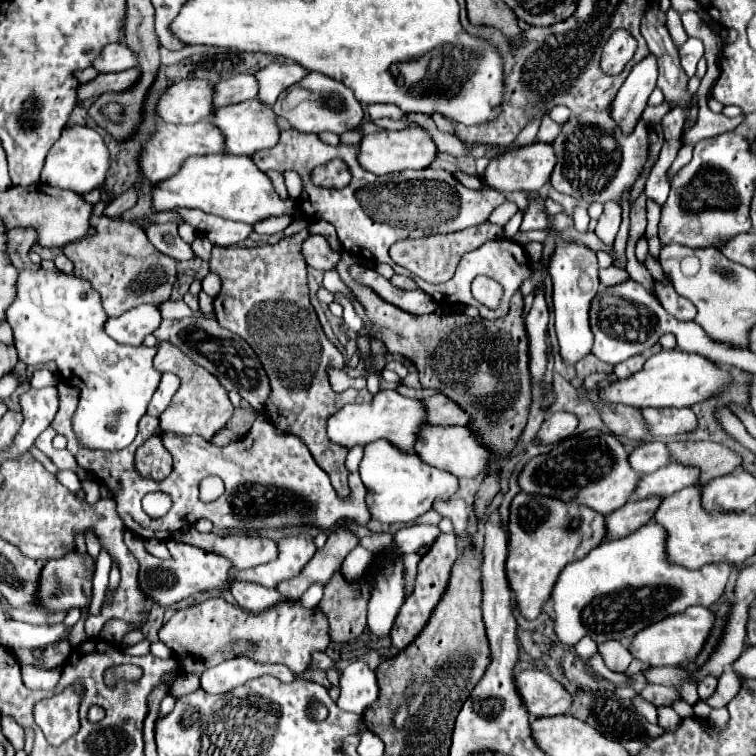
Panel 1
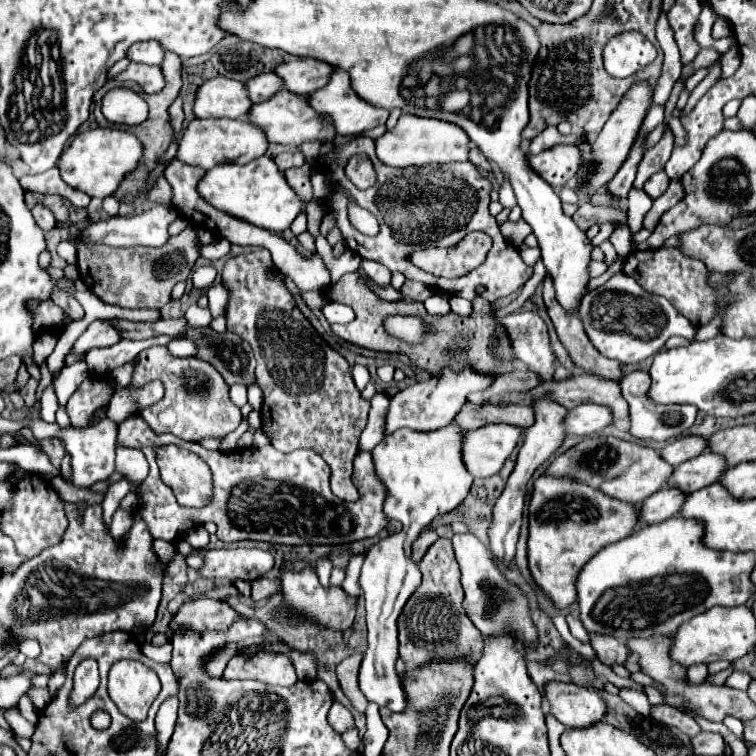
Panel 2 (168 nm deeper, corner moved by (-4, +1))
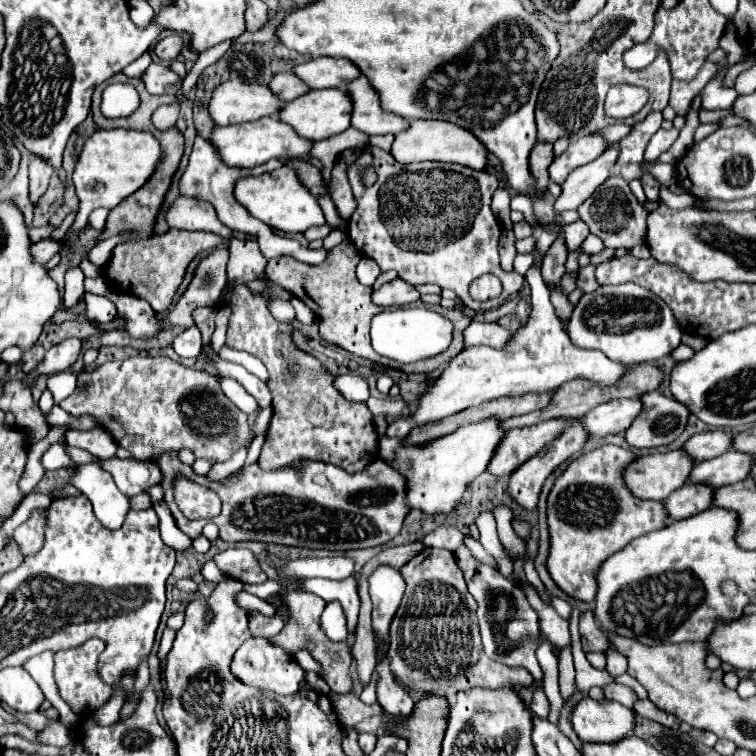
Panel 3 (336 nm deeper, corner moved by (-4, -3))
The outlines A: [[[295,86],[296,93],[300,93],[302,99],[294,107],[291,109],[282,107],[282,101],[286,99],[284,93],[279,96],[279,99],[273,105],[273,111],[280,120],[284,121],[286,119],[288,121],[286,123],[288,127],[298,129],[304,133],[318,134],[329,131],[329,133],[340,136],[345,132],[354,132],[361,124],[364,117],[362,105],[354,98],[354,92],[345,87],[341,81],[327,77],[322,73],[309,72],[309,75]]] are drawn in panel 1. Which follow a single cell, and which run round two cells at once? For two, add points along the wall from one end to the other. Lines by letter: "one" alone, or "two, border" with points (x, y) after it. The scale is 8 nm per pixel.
A: one

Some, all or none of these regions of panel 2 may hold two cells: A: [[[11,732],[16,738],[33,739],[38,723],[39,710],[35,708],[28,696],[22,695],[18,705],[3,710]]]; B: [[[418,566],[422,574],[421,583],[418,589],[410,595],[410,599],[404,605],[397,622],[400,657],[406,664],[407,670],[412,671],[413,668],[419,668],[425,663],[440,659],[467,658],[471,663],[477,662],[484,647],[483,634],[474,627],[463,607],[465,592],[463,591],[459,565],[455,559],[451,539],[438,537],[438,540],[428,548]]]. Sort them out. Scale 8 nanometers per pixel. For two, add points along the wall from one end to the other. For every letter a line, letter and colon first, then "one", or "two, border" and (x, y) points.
A: two, border (18, 705), (18, 711), (35, 726)
B: one

